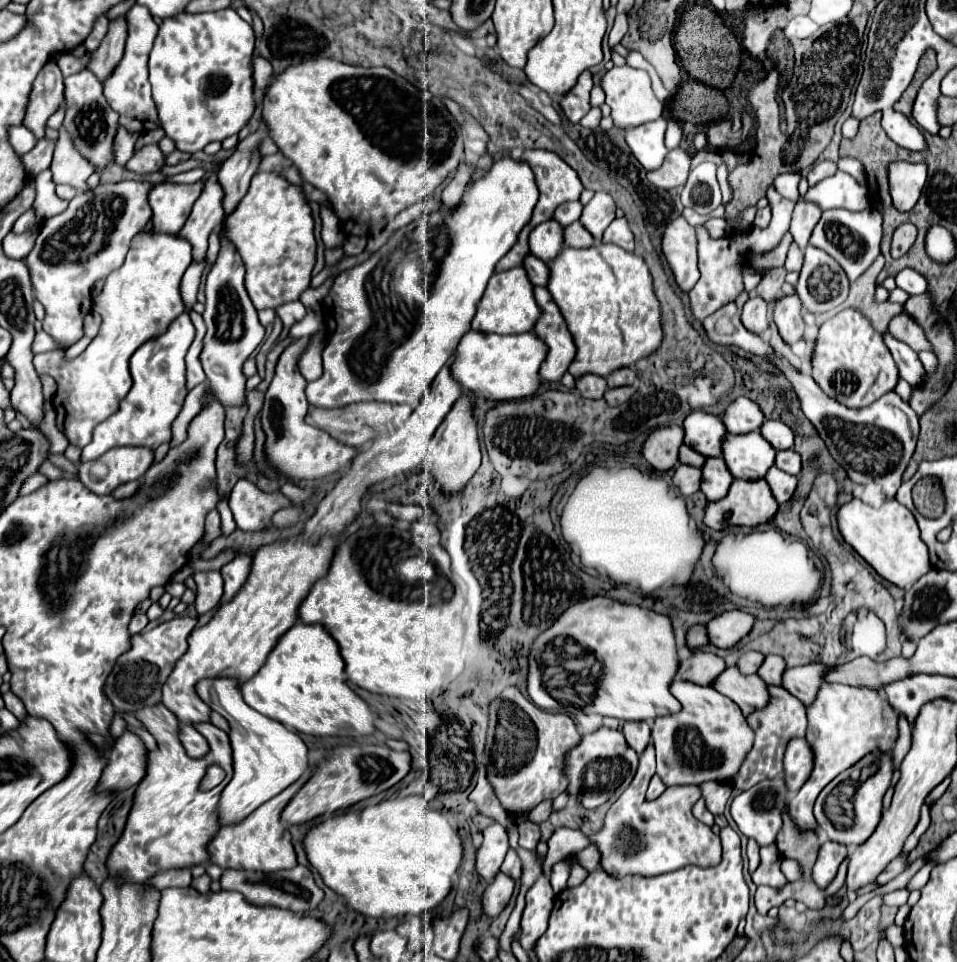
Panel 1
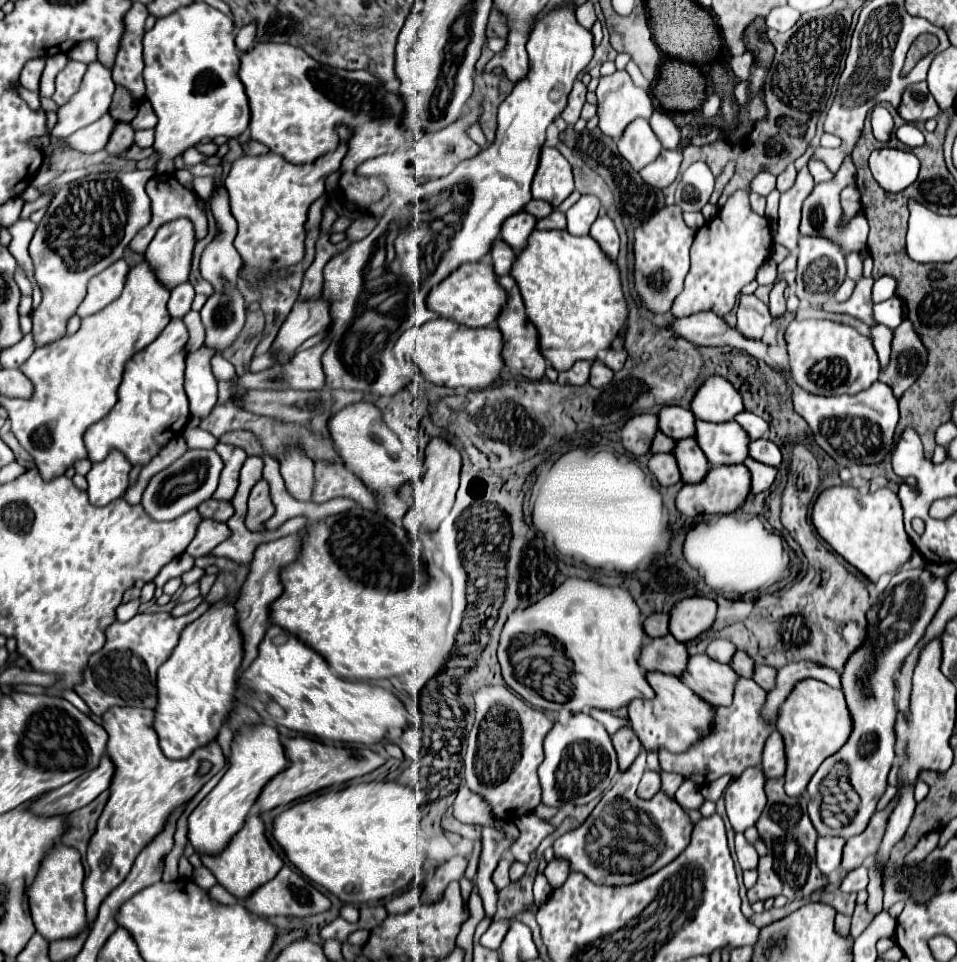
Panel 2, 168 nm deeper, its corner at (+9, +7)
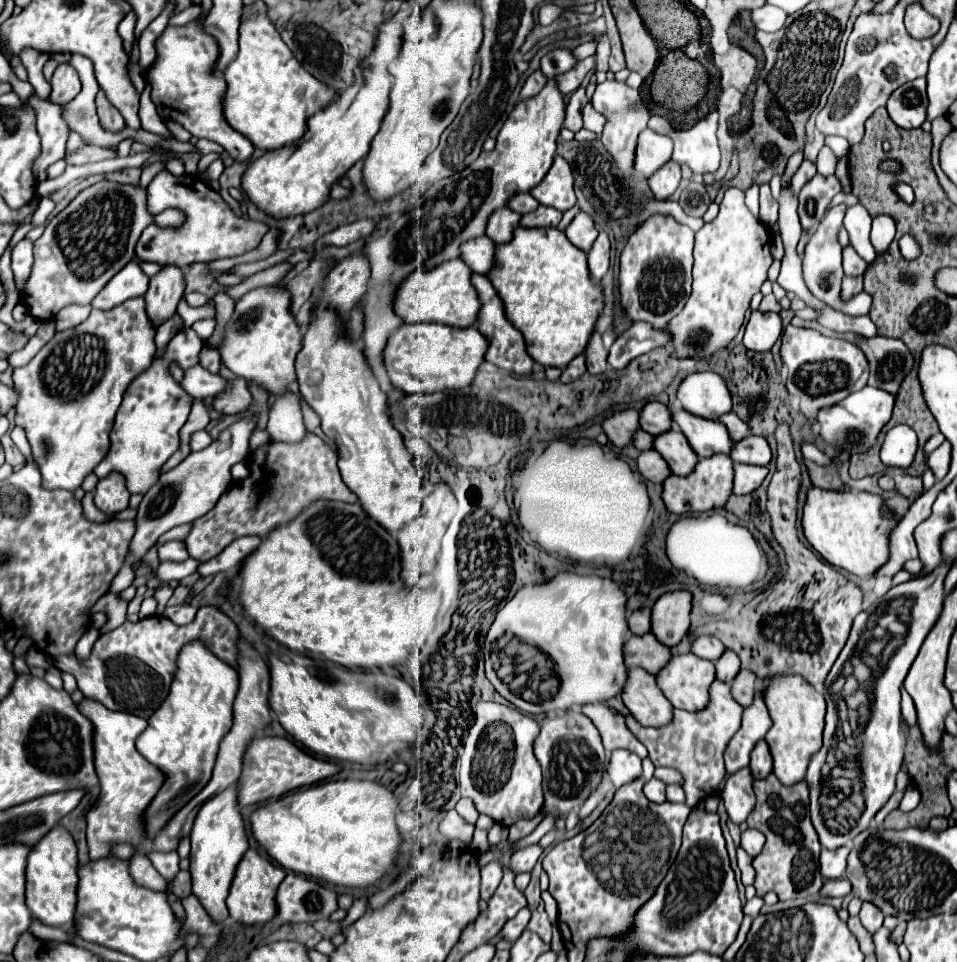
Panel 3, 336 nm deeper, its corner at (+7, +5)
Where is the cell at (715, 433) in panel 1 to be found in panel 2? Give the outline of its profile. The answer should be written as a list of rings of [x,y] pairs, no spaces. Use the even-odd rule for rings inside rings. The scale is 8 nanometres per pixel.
[[[664,406],[658,412],[658,430],[670,438],[688,438],[694,436],[694,414],[688,408],[680,406]]]

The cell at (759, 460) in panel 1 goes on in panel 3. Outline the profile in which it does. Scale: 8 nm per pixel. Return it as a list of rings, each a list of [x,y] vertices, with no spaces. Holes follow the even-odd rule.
[[[672,410],[672,416],[700,458],[710,458],[718,452],[732,452],[734,440],[730,440],[722,422],[698,418],[686,410]]]

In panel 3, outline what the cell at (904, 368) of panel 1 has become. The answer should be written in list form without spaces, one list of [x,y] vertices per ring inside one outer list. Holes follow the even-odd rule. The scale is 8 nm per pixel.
[[[852,246],[844,248],[844,272],[848,276],[862,276],[866,272],[868,264],[856,254],[856,250]]]

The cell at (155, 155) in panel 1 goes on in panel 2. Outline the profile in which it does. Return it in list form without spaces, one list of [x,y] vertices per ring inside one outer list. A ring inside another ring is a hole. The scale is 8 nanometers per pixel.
[[[116,122],[114,130],[112,130],[112,136],[108,140],[106,152],[114,156],[114,154],[120,154],[120,152],[128,150],[132,144],[134,144],[134,130],[132,130],[132,126],[128,126],[124,122]]]

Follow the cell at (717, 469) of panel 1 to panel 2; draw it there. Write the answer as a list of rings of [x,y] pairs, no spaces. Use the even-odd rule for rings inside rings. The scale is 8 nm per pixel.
[[[694,438],[676,440],[676,448],[672,454],[678,462],[682,482],[696,484],[696,482],[700,482],[700,478],[704,478],[706,470],[710,470],[710,464],[704,458],[704,452],[700,450],[700,446],[696,446]]]

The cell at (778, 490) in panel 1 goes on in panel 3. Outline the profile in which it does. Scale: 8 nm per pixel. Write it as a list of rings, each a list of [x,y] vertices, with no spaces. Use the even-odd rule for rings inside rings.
[[[734,464],[734,472],[734,494],[750,494],[768,476],[768,466]]]

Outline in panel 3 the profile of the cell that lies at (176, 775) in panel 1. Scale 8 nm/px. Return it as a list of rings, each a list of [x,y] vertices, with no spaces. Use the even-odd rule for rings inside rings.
[[[82,700],[78,708],[94,724],[94,764],[100,780],[100,798],[86,816],[90,860],[110,858],[114,844],[132,844],[136,848],[136,854],[128,860],[132,880],[138,886],[150,890],[166,890],[166,880],[158,878],[152,862],[146,856],[146,850],[140,848],[146,842],[146,832],[142,832],[140,816],[142,812],[146,812],[146,804],[150,804],[150,800],[154,800],[154,796],[158,794],[162,780],[166,780],[166,774],[160,772],[162,768],[154,768],[154,764],[146,762],[146,758],[140,756],[136,750],[136,738],[142,734],[148,722],[134,714],[112,712],[96,700]]]

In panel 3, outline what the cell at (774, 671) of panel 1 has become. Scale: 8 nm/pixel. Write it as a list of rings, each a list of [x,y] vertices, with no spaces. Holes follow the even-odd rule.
[[[726,650],[722,654],[722,658],[716,660],[716,678],[722,682],[732,684],[734,676],[738,676],[738,670],[740,670],[740,660],[738,660],[736,652]]]

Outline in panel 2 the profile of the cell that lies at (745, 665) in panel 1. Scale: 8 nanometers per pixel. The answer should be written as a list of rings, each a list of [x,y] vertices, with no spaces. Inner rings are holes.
[[[720,638],[712,640],[712,642],[708,644],[708,648],[706,648],[706,654],[708,654],[712,660],[716,660],[716,662],[724,662],[724,664],[730,662],[732,652],[736,652],[736,646],[732,646],[732,642],[728,642],[728,640],[720,640]]]

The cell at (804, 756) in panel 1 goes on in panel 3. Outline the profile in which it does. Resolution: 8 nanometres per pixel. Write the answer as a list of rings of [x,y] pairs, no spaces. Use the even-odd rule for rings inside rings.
[[[760,740],[754,746],[752,756],[750,756],[750,768],[752,768],[754,778],[762,778],[762,776],[772,774],[772,756],[770,756],[768,744],[764,740]]]

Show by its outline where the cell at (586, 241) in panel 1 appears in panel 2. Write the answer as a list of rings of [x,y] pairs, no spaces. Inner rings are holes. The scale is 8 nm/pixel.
[[[552,210],[548,216],[536,220],[536,230],[564,230],[566,216],[560,210]]]

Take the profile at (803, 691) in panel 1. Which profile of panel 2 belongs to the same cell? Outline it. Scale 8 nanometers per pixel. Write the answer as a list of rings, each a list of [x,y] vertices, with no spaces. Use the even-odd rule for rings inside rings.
[[[756,666],[756,668],[754,668],[752,680],[754,680],[760,688],[772,690],[774,678],[776,678],[776,670],[772,670],[772,668],[768,668],[768,666]]]

